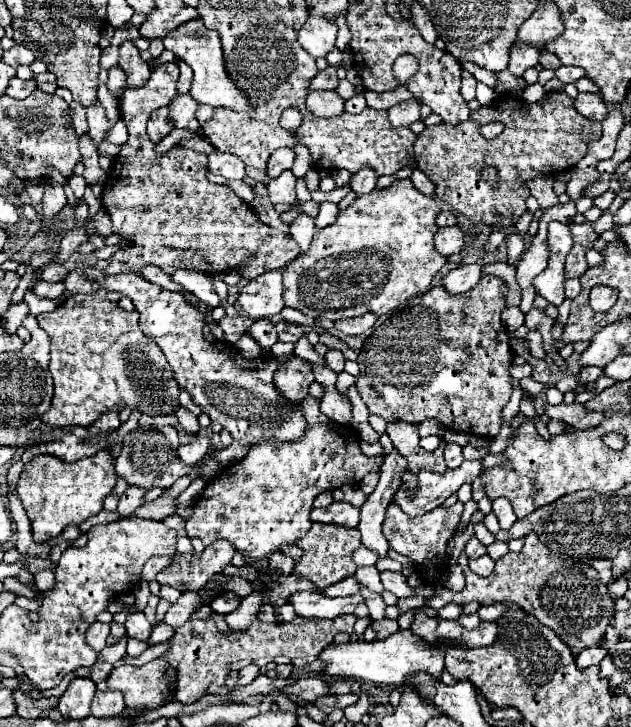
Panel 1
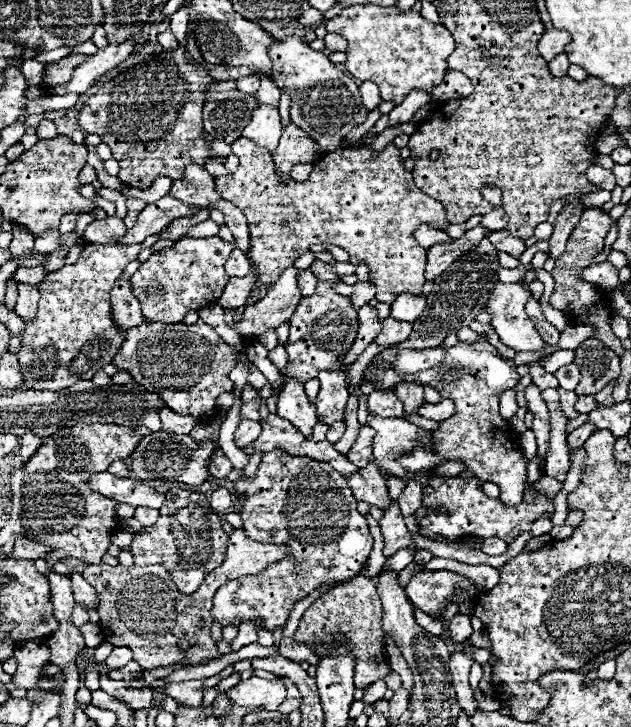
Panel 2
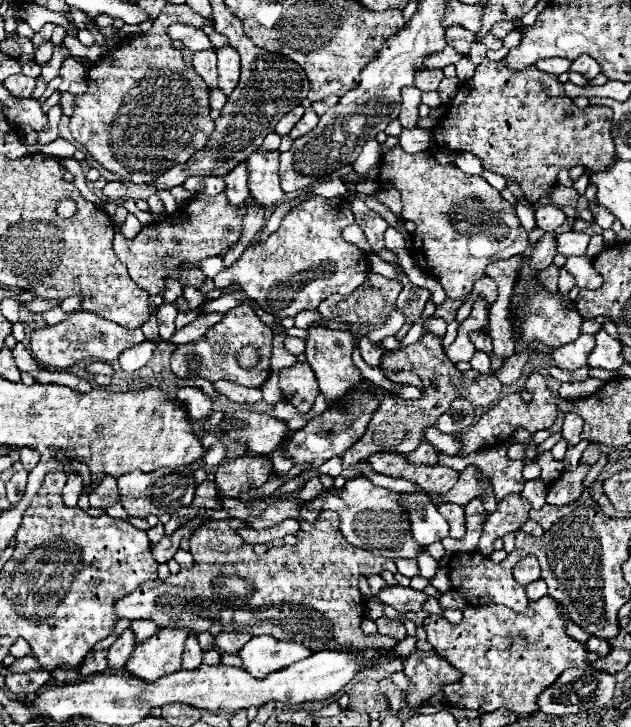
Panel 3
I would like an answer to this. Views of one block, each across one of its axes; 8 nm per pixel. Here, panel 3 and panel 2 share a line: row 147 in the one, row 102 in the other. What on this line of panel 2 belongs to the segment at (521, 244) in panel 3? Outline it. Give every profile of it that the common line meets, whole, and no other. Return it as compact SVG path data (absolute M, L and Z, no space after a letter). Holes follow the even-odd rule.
M354 4L354 6L344 8L340 16L328 20L326 22L326 28L328 28L328 32L334 32L334 34L344 36L346 42L348 42L346 62L344 62L346 70L354 78L358 78L362 82L364 80L376 82L378 88L380 88L382 100L392 100L396 104L400 104L410 94L412 88L420 88L420 90L430 92L432 86L438 86L442 82L442 78L444 78L446 68L448 68L446 66L446 60L452 54L452 50L456 48L452 34L442 24L428 22L414 8L402 12L398 6L382 8L382 6L376 6L376 4Z

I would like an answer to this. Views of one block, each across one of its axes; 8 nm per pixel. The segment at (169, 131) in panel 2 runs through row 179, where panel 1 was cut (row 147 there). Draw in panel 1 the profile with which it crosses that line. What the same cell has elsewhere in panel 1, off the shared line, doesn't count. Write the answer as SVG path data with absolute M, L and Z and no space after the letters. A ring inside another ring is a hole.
M166 62L152 68L146 86L130 86L120 98L120 118L128 126L128 142L120 146L112 170L104 180L102 204L112 218L112 230L122 236L122 242L130 242L134 248L116 252L104 272L138 274L142 266L156 264L166 274L172 274L176 268L220 274L240 268L250 254L256 254L256 260L250 260L244 268L242 278L246 280L282 268L300 254L300 246L290 234L262 224L254 210L228 186L212 184L206 178L206 154L182 146L172 146L168 152L158 154L156 144L148 138L146 122L154 110L168 106L178 94L176 80L178 64Z

